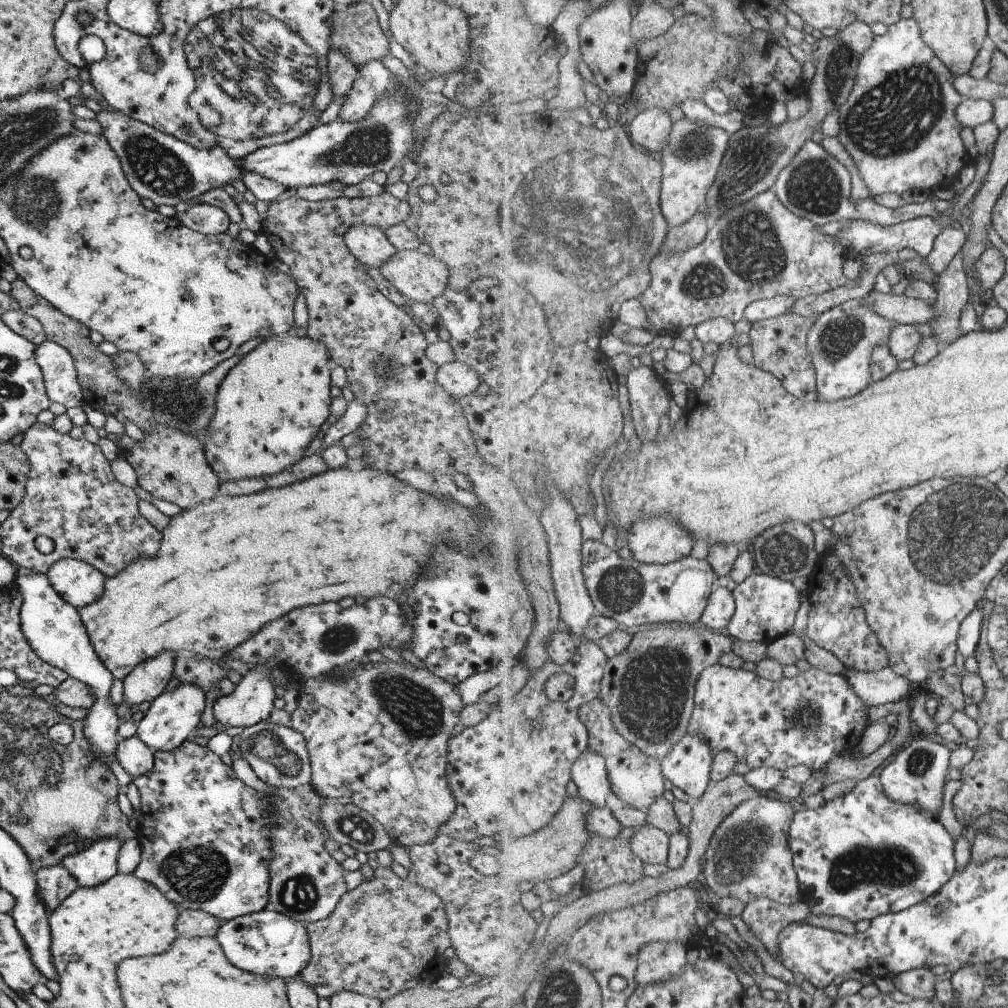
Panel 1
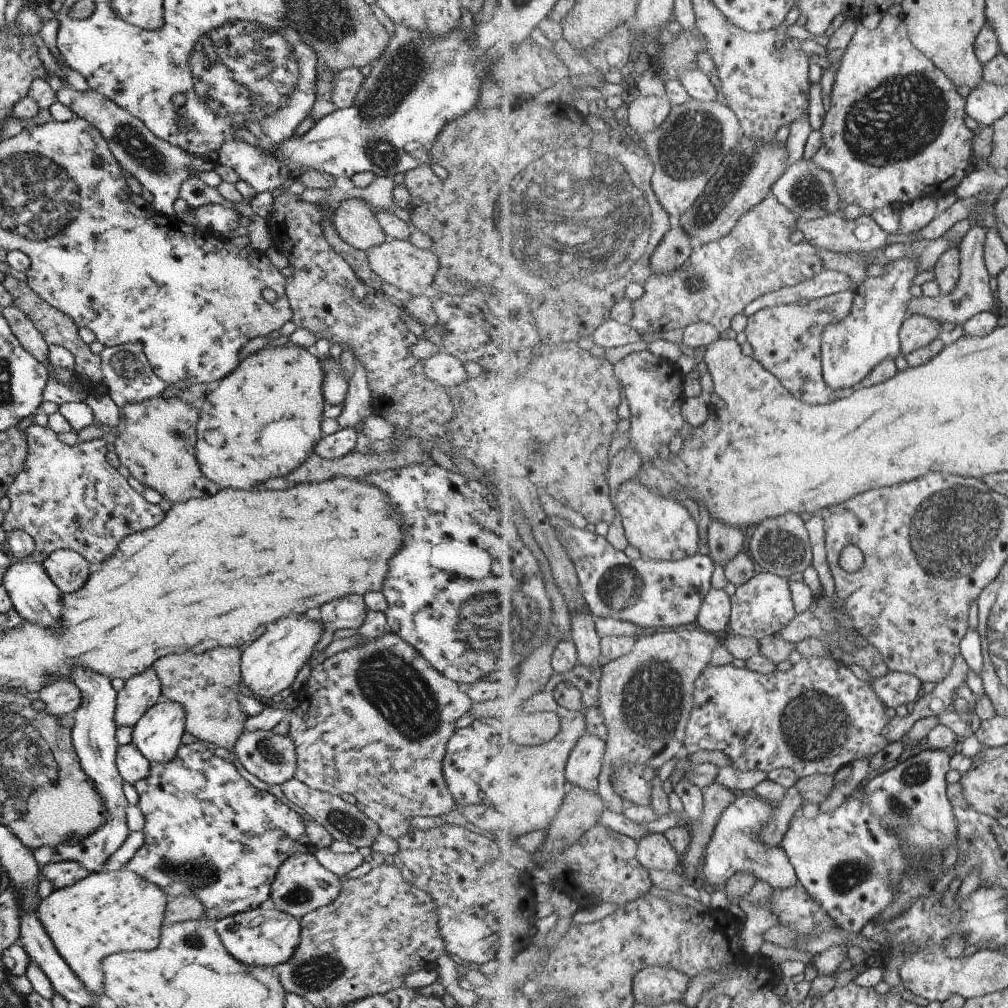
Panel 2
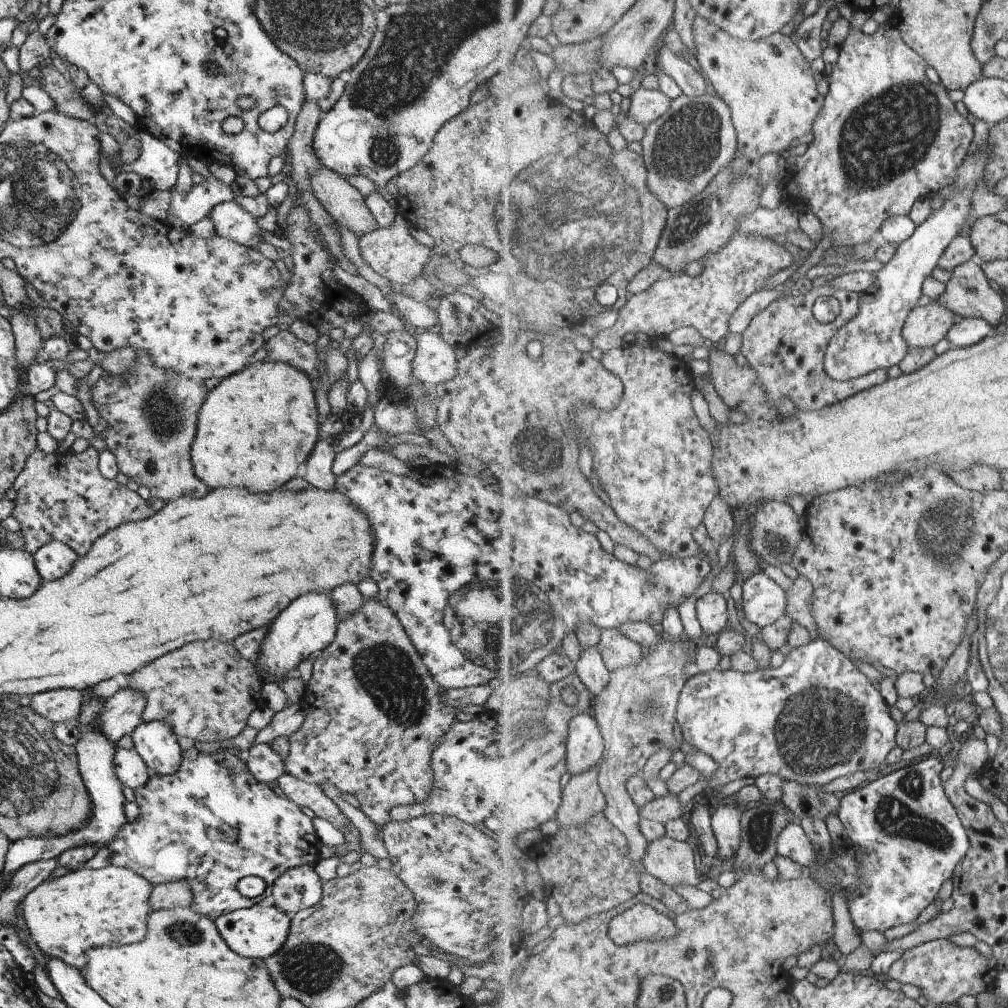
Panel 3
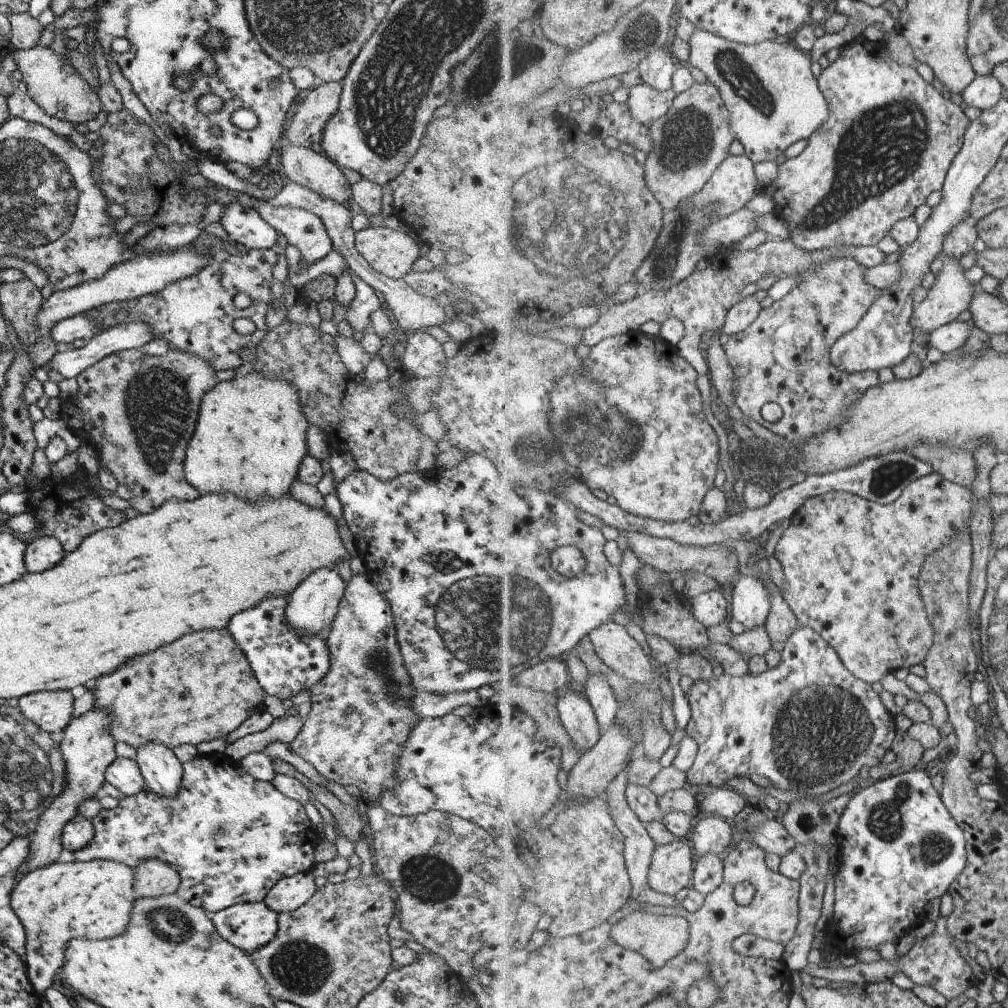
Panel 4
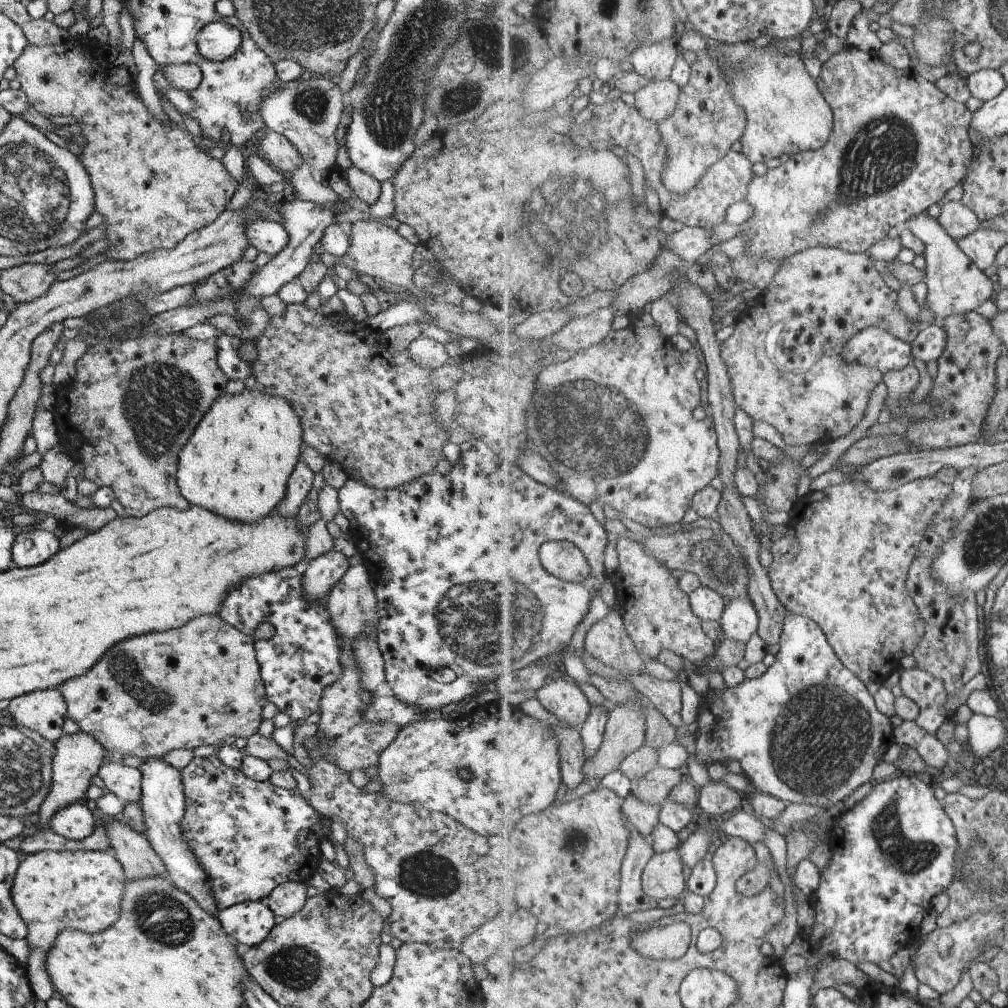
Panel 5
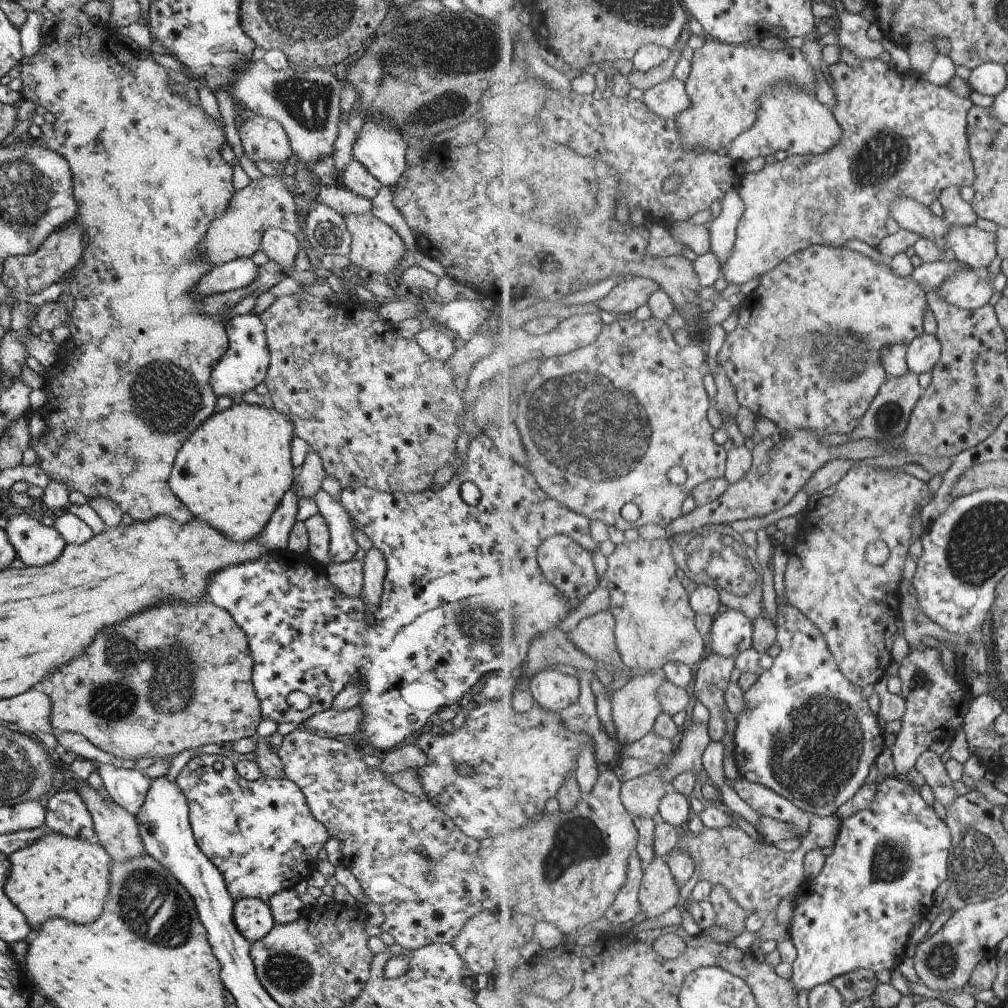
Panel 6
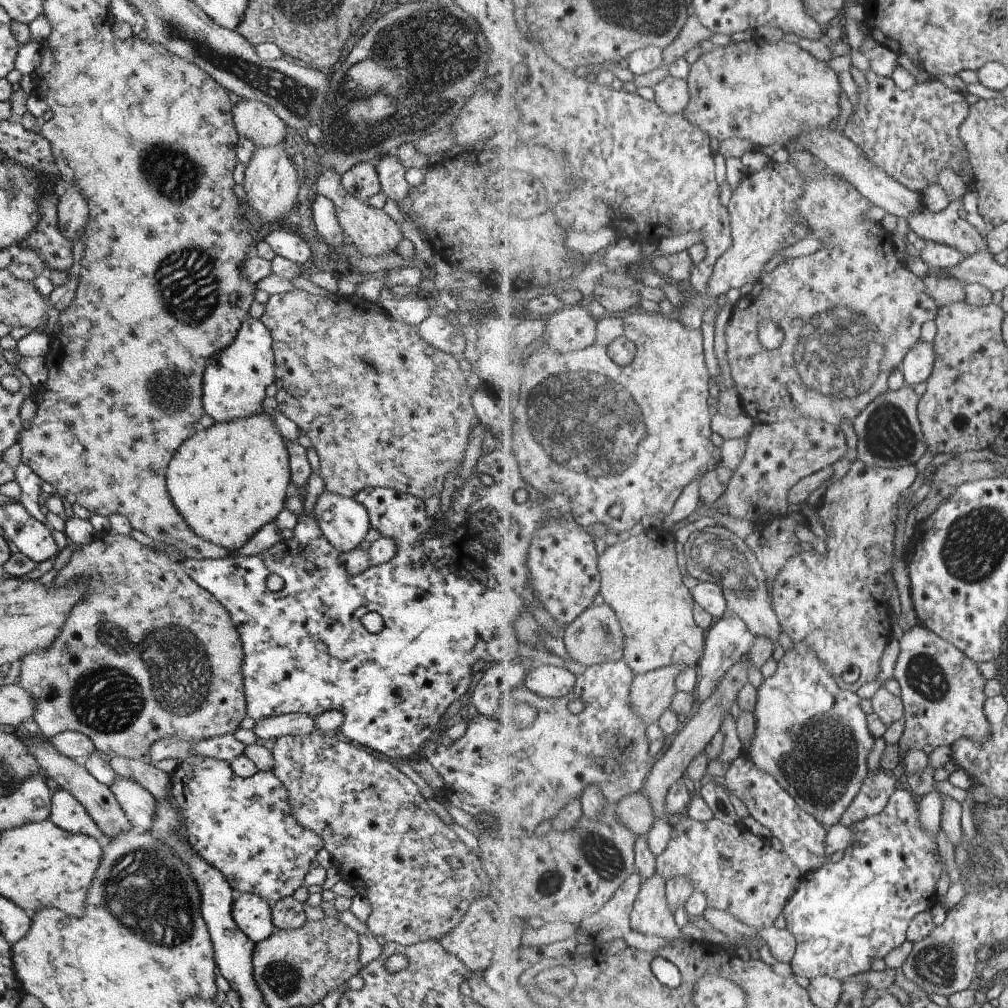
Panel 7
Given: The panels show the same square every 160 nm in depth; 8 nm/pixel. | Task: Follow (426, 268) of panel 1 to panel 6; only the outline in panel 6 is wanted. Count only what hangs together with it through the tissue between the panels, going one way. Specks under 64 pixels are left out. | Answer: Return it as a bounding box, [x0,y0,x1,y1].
[343,212,405,280]

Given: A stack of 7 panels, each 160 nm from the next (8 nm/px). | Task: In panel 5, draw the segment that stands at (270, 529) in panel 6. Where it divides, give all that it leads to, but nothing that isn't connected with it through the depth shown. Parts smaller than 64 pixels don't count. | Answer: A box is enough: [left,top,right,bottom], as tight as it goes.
[275,454,314,517]

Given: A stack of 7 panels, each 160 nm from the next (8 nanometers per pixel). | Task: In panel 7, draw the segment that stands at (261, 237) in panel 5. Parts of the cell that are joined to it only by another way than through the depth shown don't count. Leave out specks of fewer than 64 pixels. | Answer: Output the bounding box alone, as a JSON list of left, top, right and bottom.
[263,228,314,268]

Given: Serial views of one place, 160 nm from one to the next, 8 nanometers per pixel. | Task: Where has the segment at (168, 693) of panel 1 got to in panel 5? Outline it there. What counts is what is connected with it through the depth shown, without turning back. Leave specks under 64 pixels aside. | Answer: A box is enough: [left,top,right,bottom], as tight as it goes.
[138,759,219,918]

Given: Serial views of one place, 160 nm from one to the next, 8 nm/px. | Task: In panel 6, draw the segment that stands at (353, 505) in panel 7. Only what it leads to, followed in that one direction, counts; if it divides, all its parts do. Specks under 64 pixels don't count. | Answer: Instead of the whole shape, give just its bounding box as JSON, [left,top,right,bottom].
[313,487,358,564]

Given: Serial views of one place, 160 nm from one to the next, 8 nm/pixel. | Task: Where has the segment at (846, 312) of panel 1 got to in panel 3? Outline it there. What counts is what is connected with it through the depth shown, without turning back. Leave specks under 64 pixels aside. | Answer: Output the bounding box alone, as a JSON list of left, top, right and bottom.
[824,140,991,382]

